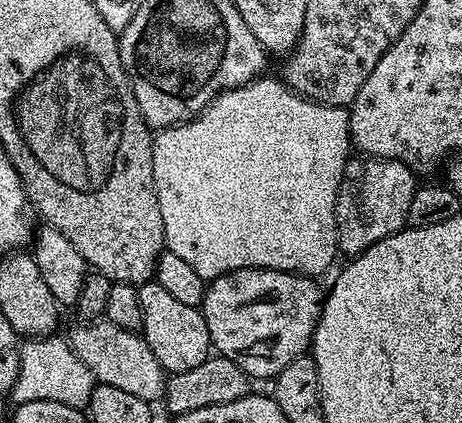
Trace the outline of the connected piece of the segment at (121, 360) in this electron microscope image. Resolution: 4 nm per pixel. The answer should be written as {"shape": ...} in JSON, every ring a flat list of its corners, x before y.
{"shape":[[84,321,81,324,81,327,67,332,66,338,96,383,114,385,114,389,122,389,125,393,149,401,163,396,166,372,162,365,158,365,158,357,150,353,150,345,146,345,143,334,118,329,118,325,107,321]]}

